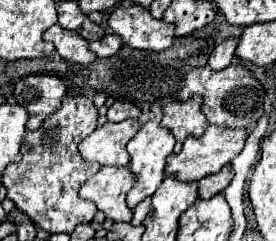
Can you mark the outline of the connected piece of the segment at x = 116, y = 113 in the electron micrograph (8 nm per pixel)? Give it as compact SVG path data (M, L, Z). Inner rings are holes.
M115 100L113 106L107 110L107 120L109 122L121 122L125 118L139 118L139 114L141 114L141 110L133 102Z

